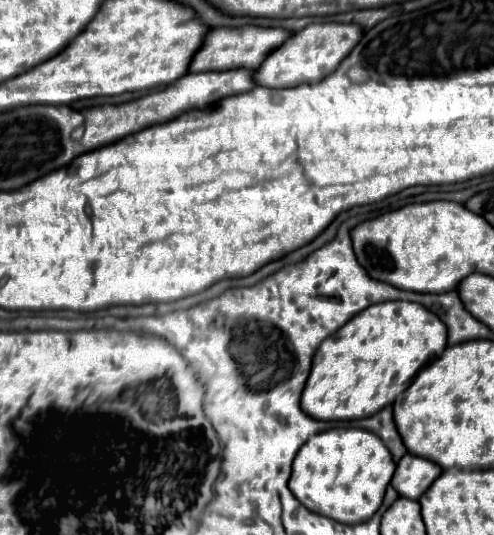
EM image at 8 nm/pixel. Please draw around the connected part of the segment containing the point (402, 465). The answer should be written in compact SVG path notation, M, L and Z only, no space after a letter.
M406 453L404 459L400 459L396 473L392 477L392 487L398 491L398 495L408 499L420 499L420 495L430 487L430 483L442 473L442 469L422 457L416 457L412 453Z

